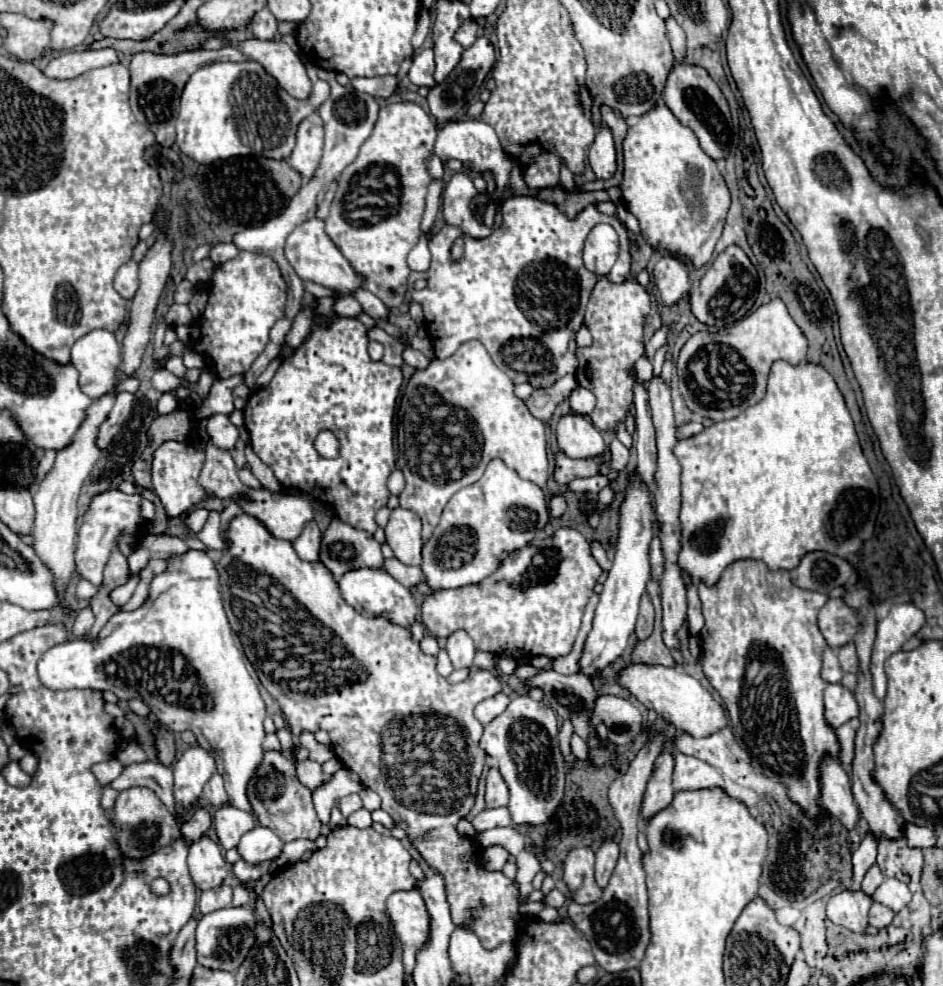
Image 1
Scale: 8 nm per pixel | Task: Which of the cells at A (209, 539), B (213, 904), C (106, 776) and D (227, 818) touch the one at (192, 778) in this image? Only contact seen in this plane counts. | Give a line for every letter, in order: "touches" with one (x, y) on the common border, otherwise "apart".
A: apart
B: apart
C: apart
D: apart

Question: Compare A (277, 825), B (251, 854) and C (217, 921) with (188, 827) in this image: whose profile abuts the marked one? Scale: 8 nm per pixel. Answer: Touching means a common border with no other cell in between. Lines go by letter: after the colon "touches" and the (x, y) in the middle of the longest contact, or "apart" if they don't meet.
A: apart
B: apart
C: apart

